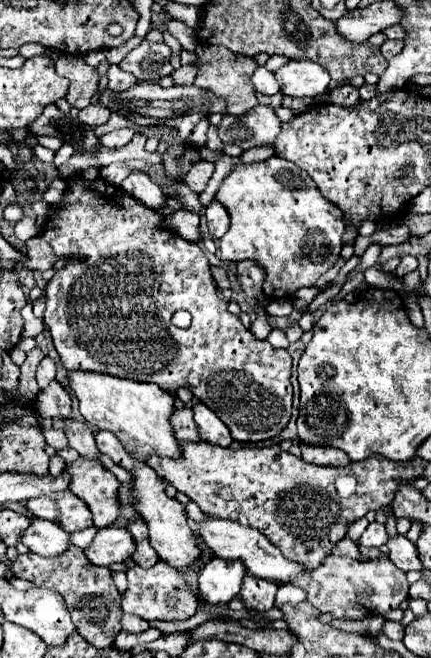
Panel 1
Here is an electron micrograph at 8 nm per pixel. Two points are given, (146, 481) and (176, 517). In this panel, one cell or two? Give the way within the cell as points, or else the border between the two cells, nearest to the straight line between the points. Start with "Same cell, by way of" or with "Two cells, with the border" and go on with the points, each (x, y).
Same cell, by way of (155, 503)

